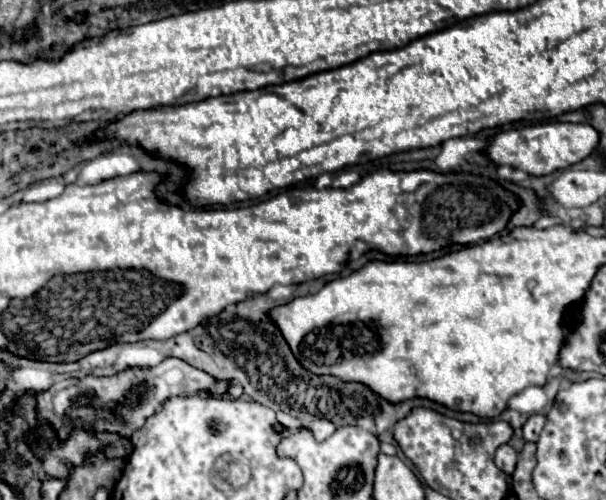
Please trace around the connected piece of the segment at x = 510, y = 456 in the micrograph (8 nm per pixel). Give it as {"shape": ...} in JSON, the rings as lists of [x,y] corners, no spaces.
{"shape":[[[508,443],[498,447],[496,457],[494,457],[494,463],[496,463],[498,469],[502,469],[506,475],[512,475],[514,467],[516,467],[516,461],[518,461],[518,453]]]}

